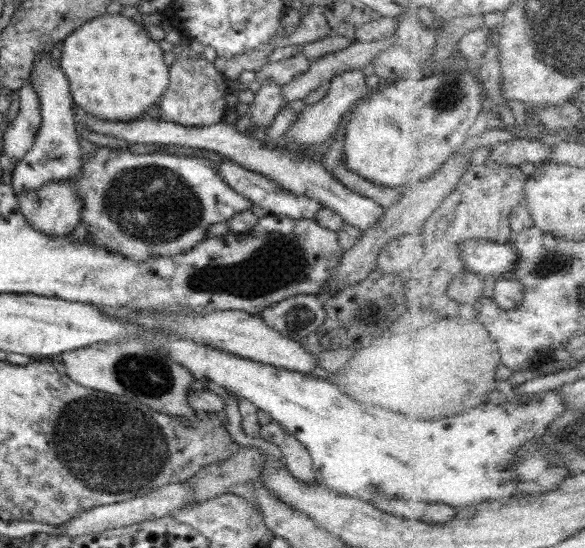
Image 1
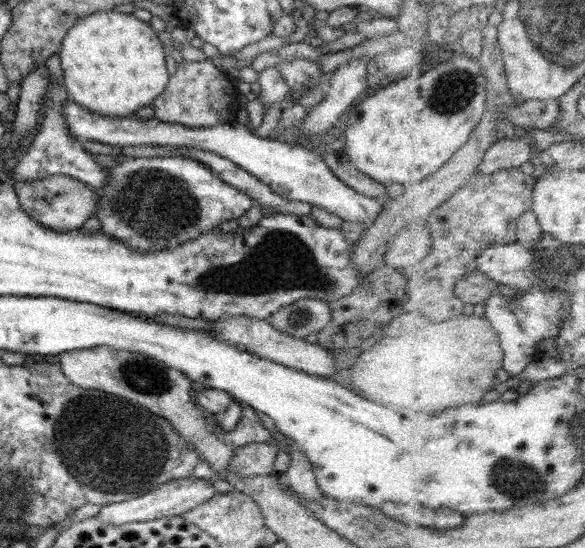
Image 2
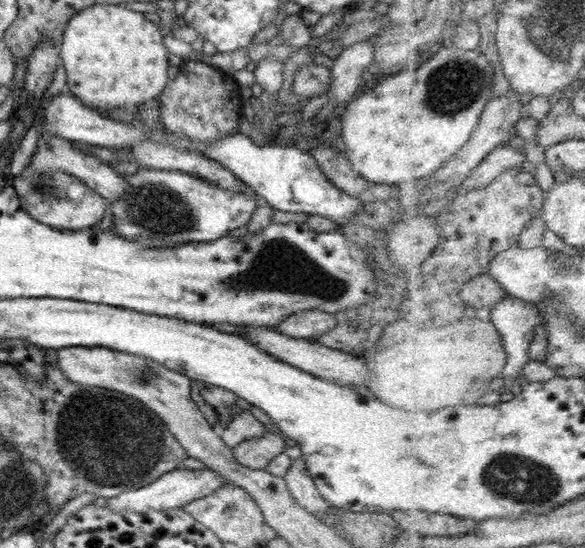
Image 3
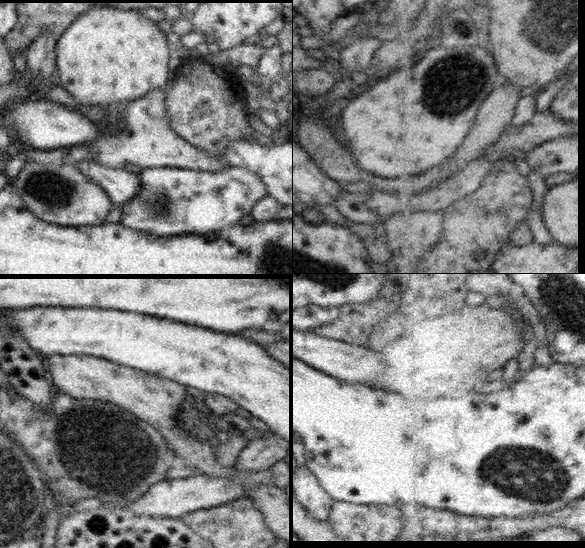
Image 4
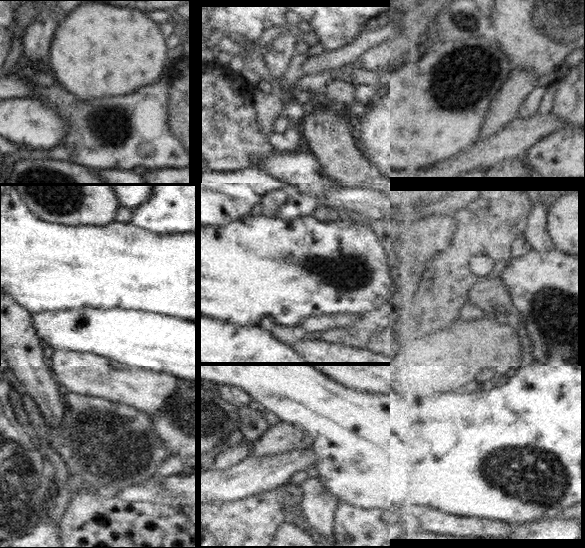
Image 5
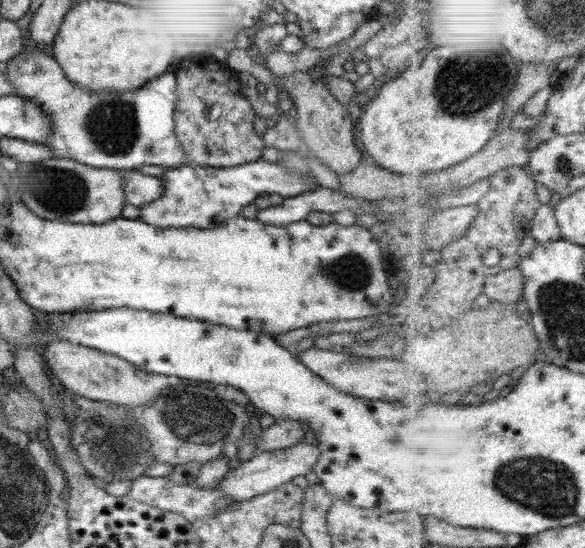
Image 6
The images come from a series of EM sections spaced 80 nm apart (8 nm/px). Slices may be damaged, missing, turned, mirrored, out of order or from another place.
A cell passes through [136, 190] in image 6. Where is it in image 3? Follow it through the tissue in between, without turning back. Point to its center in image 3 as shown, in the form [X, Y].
[51, 152]

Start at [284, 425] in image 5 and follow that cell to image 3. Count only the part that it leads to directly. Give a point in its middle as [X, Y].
[254, 454]

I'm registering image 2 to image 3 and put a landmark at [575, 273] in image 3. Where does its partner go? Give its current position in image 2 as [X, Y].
[575, 270]

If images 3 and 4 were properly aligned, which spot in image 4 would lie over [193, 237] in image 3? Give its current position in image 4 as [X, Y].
[190, 230]

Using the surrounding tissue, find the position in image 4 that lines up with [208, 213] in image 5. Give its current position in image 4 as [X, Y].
[201, 219]

